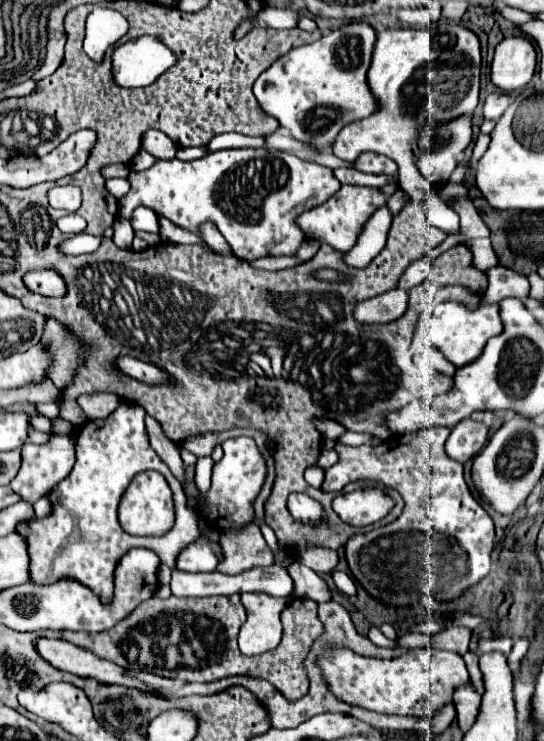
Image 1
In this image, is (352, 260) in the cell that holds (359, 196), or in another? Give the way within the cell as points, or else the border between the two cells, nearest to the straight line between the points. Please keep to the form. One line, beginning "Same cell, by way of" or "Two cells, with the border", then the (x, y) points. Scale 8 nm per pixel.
Two cells, with the border (344, 254), (349, 252), (353, 245), (356, 245), (358, 236), (360, 236), (360, 232), (364, 229), (369, 217), (372, 217), (377, 209), (387, 206)

